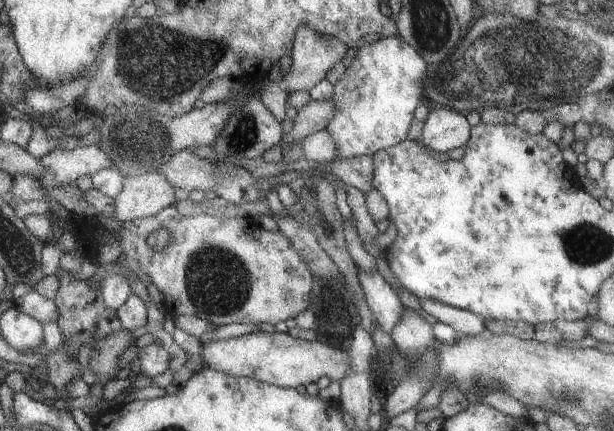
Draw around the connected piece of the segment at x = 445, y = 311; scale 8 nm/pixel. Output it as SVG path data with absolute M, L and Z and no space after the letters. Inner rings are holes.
M432 299L419 301L423 310L434 316L438 322L451 326L460 336L471 337L487 332L486 320L470 311L451 307Z

